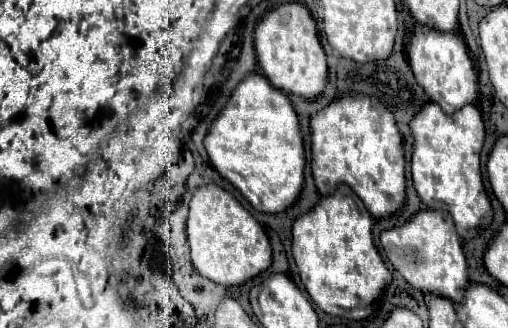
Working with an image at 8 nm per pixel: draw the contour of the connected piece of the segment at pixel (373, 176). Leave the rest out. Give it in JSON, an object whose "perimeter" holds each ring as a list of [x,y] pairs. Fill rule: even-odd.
{"perimeter":[[[353,94],[353,96],[343,96],[337,98],[333,104],[323,108],[319,114],[311,118],[311,172],[317,184],[317,190],[321,196],[333,194],[333,190],[339,184],[347,184],[367,206],[369,214],[373,218],[389,218],[395,214],[407,200],[407,190],[405,190],[405,158],[403,158],[403,138],[395,126],[393,114],[381,106],[377,100],[363,96],[363,94]]]}

